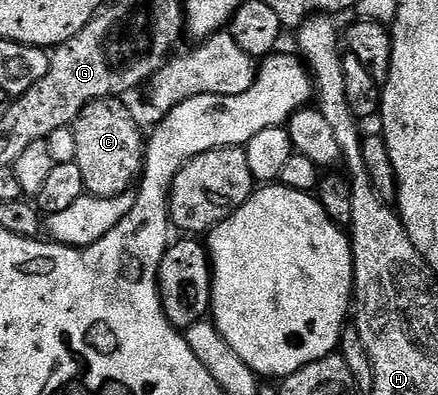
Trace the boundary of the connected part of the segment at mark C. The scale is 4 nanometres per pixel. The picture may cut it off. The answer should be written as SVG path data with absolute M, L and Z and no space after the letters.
M105 97L88 103L72 126L76 139L76 159L84 175L84 187L91 197L119 197L135 188L142 175L144 129L138 126L125 100Z

